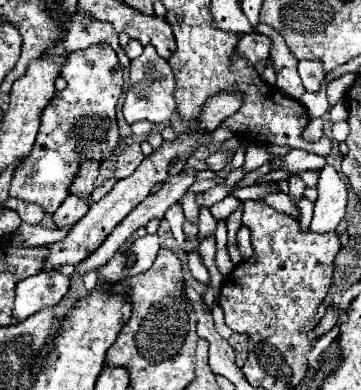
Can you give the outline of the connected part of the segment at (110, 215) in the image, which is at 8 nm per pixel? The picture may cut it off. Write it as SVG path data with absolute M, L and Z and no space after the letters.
M181 137L181 139L175 139L173 143L163 143L161 149L153 151L147 159L143 159L143 163L135 169L133 175L121 179L115 183L115 187L99 201L99 203L91 203L89 205L89 211L77 221L77 225L71 227L71 231L67 233L65 239L57 241L57 243L51 243L47 245L47 257L43 261L43 271L53 271L61 265L77 265L77 261L83 261L89 253L93 253L103 241L105 237L115 229L115 225L131 213L133 207L137 207L151 191L151 187L155 183L163 183L165 179L177 175L183 171L183 163L185 159L191 155L191 151L195 149L197 145L197 137Z

